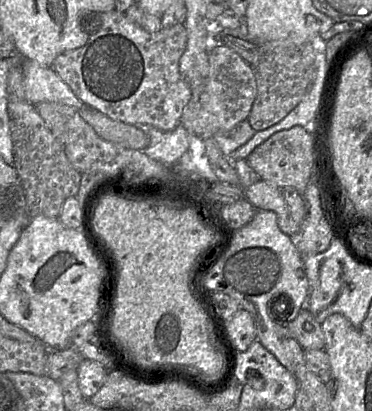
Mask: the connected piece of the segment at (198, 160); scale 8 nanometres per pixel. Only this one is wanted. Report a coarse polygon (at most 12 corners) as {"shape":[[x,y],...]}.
{"shape":[[179,124],[147,133],[143,152],[193,181],[218,180],[204,140]]}

